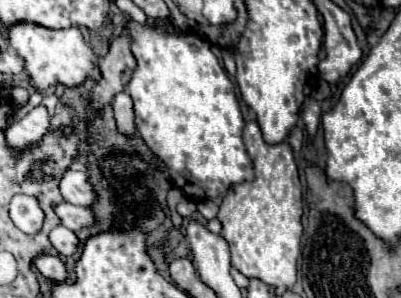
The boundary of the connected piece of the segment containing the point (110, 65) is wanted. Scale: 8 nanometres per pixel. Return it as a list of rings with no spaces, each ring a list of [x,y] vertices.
[[[120,35],[110,43],[110,51],[100,61],[102,79],[96,81],[96,87],[92,89],[92,107],[100,109],[112,103],[114,95],[128,85],[136,67],[130,43],[130,35]]]

